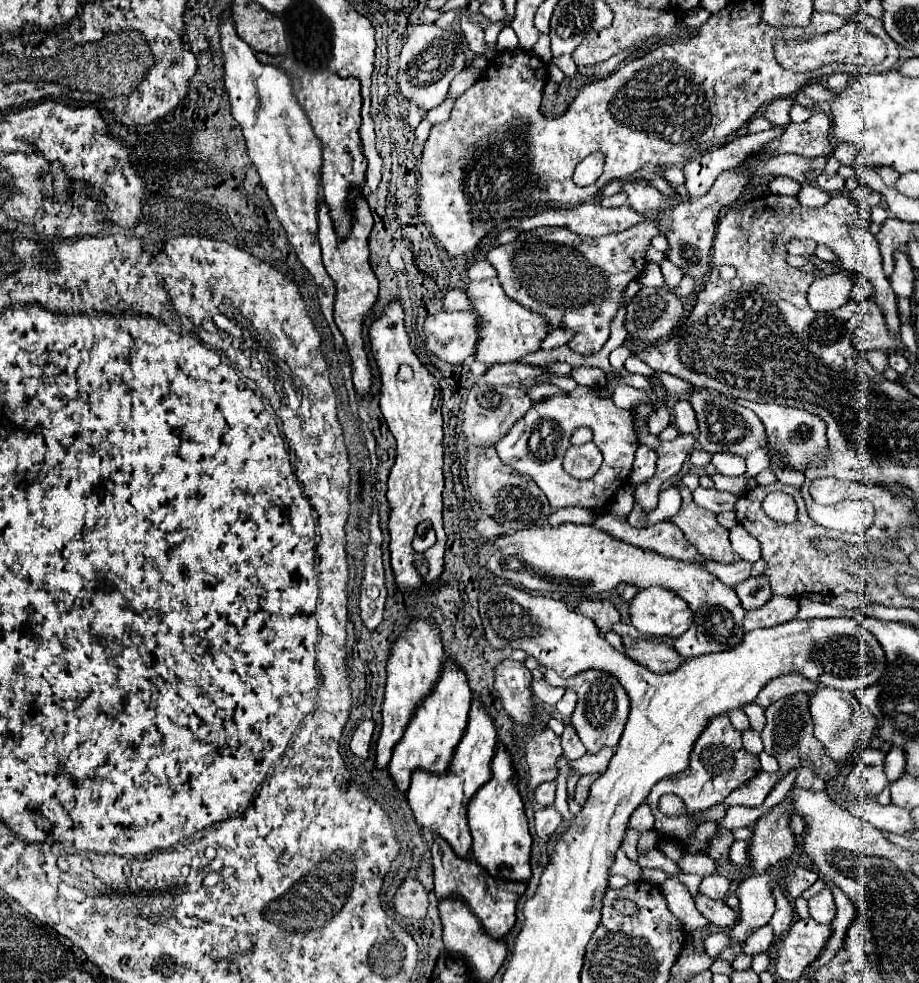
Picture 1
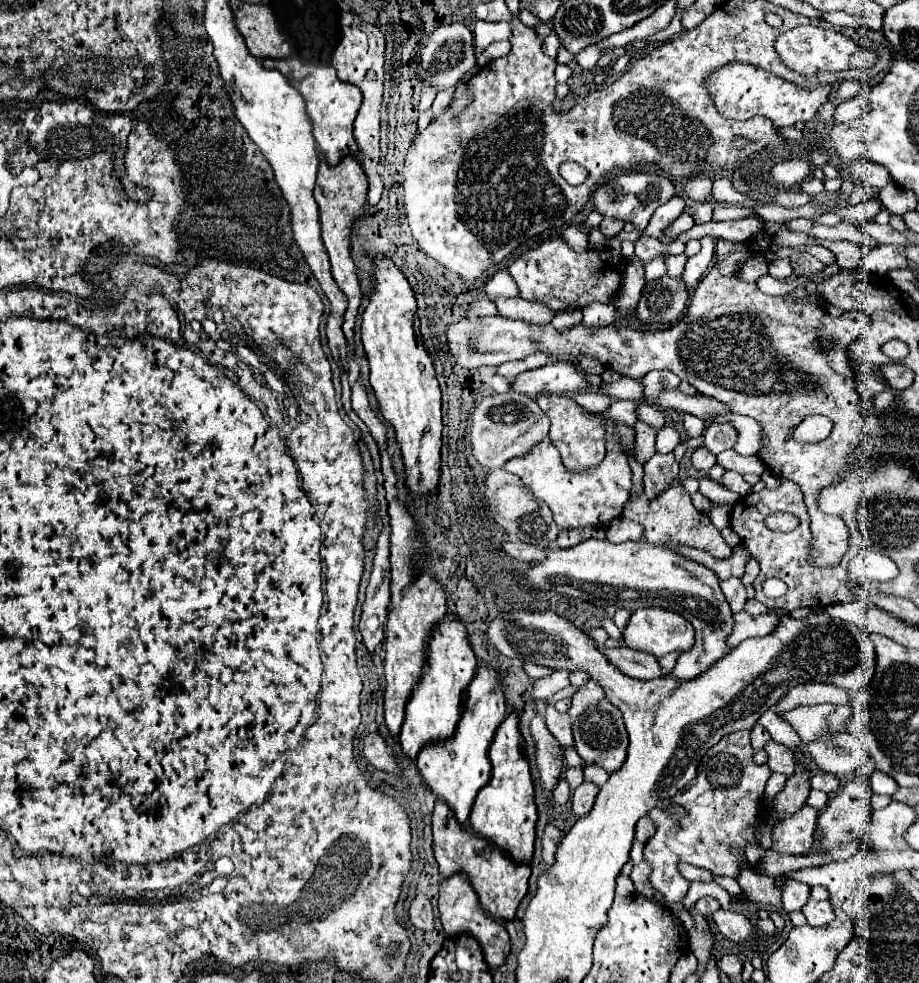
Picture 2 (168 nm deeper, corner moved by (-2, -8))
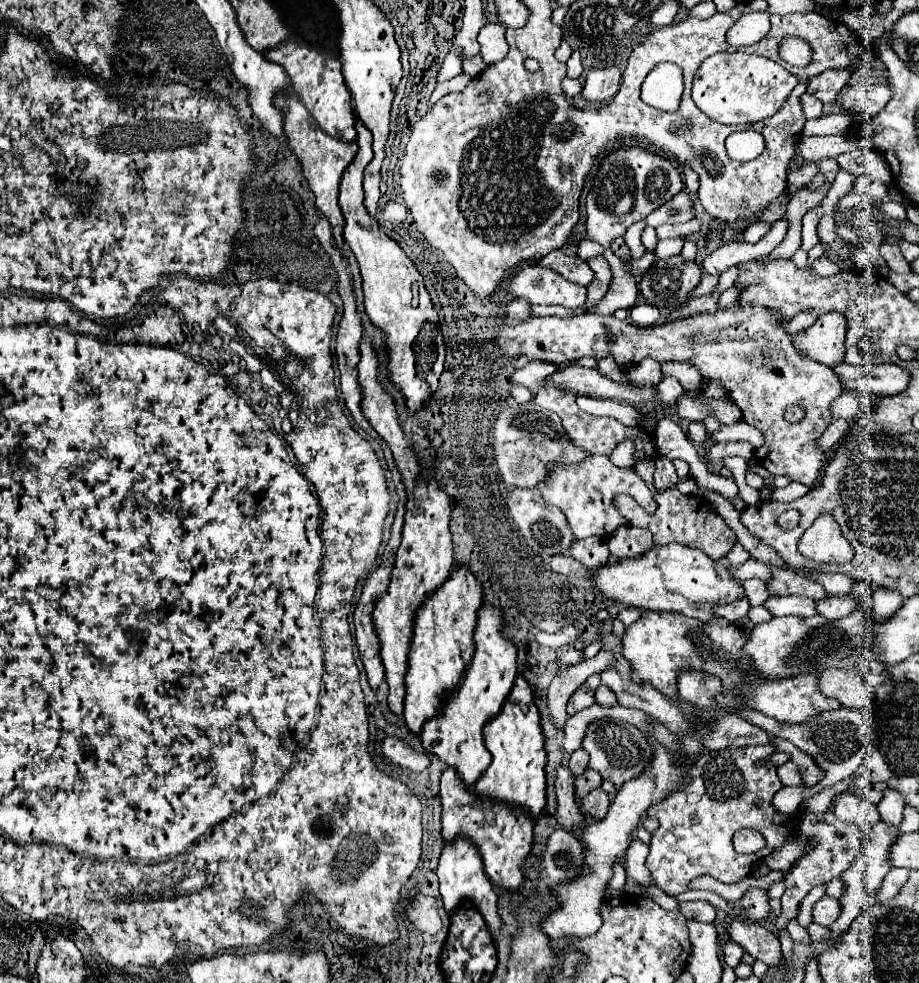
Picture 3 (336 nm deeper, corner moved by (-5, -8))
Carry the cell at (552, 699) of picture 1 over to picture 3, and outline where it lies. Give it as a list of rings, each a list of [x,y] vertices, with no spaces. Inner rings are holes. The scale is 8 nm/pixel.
[[[579,687],[573,695],[571,695],[571,701],[567,703],[567,713],[569,717],[573,717],[577,711],[581,709],[587,709],[595,703],[595,697],[593,697],[593,691],[587,689],[587,687]]]

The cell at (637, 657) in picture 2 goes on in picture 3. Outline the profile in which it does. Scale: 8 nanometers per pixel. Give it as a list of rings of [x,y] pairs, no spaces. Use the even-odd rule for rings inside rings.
[[[599,651],[593,659],[585,659],[579,665],[569,667],[567,671],[559,671],[553,679],[553,683],[547,689],[547,707],[551,713],[551,721],[553,725],[563,731],[563,725],[567,721],[567,701],[571,697],[571,693],[575,689],[579,689],[589,675],[593,675],[595,671],[603,671],[609,669],[613,665],[615,657],[609,651]]]

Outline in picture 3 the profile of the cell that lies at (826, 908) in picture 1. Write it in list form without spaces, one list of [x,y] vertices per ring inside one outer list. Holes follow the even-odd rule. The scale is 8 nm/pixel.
[[[823,897],[815,903],[813,907],[813,921],[823,925],[823,927],[829,927],[841,913],[841,905],[839,905],[839,899],[833,899],[833,897]]]

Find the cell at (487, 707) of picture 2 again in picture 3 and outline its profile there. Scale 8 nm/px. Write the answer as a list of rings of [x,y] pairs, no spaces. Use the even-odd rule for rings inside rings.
[[[487,603],[479,607],[473,643],[475,653],[463,671],[459,687],[441,695],[441,713],[423,723],[421,729],[423,747],[449,767],[455,767],[467,785],[473,785],[491,763],[491,753],[483,743],[483,725],[501,711],[503,701],[507,699],[517,675],[517,647],[513,641],[507,641],[507,637],[503,637],[501,609]]]

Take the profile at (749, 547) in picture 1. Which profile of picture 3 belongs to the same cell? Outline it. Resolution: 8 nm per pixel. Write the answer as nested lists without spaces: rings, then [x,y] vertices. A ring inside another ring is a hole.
[[[749,579],[749,581],[745,581],[743,585],[745,585],[745,591],[747,591],[747,599],[749,599],[749,603],[751,603],[753,607],[763,605],[763,603],[769,599],[769,593],[767,593],[763,581]]]

